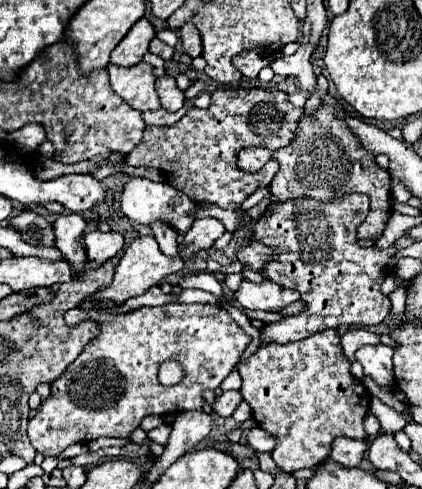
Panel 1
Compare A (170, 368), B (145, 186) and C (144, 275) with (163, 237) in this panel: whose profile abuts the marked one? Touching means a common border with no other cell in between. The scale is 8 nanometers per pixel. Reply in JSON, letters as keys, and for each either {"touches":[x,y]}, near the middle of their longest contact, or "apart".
{"A":"apart","B":{"touches":[166,224]},"C":{"touches":[161,249]}}

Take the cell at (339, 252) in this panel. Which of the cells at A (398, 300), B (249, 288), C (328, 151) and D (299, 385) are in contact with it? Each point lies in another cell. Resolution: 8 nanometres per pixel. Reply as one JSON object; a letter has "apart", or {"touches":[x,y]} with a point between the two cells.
{"A":{"touches":[390,304]},"B":{"touches":[284,286]},"C":{"touches":[331,201]},"D":{"touches":[299,339]}}

